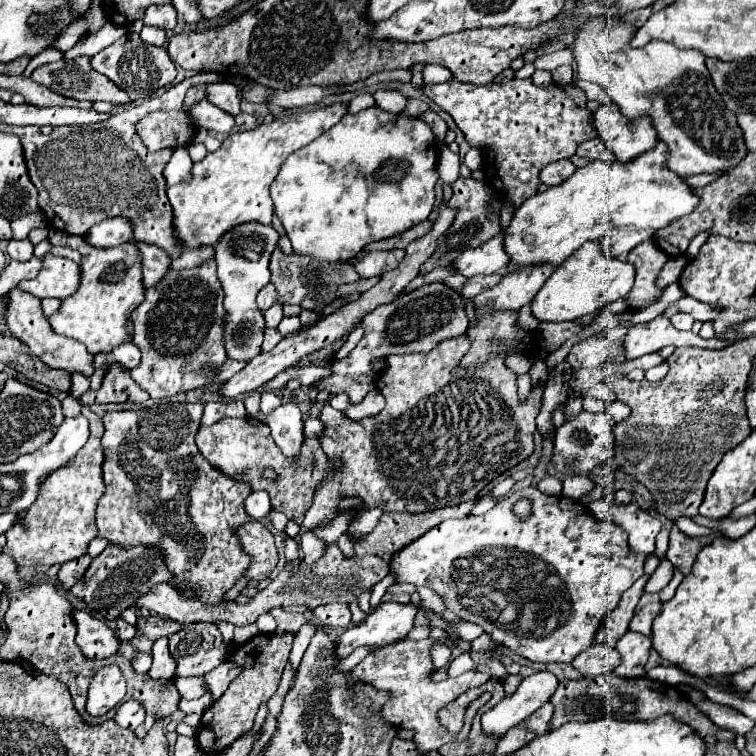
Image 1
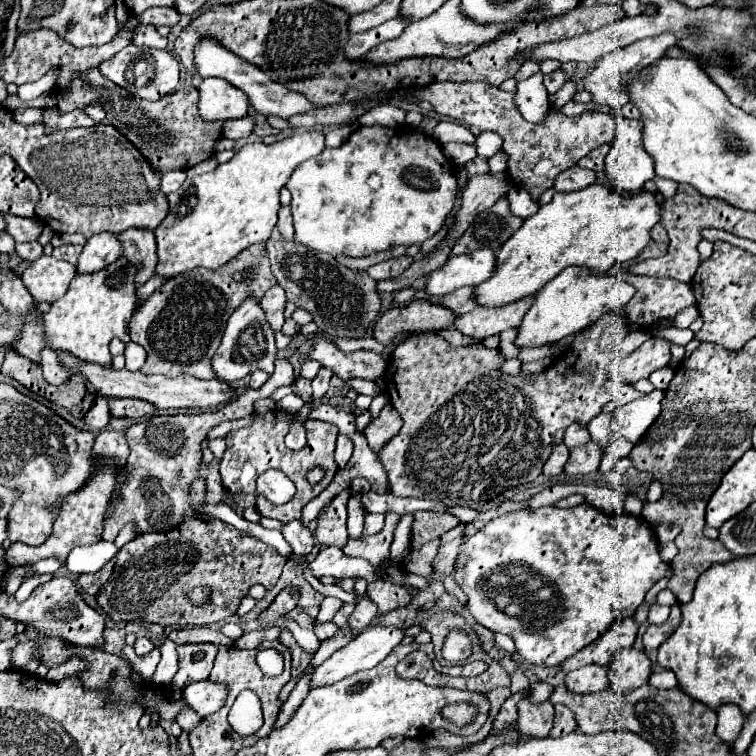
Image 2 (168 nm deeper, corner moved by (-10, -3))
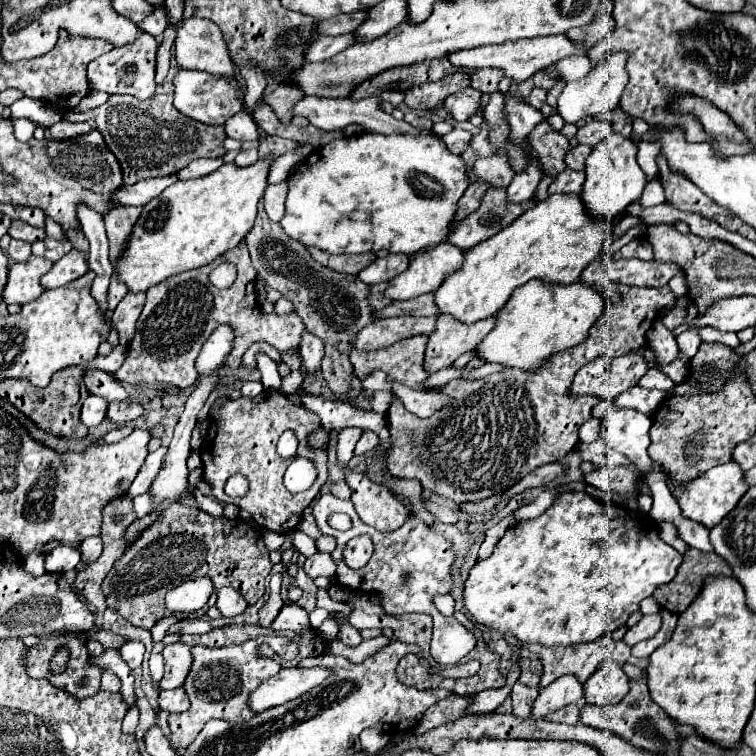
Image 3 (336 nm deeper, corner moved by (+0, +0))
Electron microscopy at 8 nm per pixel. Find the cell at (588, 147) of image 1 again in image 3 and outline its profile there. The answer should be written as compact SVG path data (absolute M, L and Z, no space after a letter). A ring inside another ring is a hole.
M578 145L578 147L570 149L566 155L566 167L574 169L574 171L584 171L584 161L590 155L590 151L592 151L592 147L586 147L586 145Z

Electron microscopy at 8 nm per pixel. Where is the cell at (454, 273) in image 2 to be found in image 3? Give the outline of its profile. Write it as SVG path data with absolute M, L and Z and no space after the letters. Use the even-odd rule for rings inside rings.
M440 243L438 247L432 247L414 257L410 267L390 281L384 297L390 301L404 301L432 293L438 289L438 283L450 275L450 271L458 271L458 267L462 267L462 259L464 253L458 247L452 243Z

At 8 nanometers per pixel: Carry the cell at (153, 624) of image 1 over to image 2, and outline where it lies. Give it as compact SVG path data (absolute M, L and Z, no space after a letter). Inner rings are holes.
M188 626L180 630L170 630L168 638L176 644L198 644L198 642L212 642L222 646L232 646L232 638L224 636L220 630L212 630L208 626Z

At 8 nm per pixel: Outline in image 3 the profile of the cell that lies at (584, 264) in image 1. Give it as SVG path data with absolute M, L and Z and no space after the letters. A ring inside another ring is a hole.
M534 279L512 293L508 303L496 313L494 329L476 345L474 353L486 363L536 371L548 363L552 355L580 345L604 307L604 297L594 287L584 283L546 287L546 283L538 283L538 279Z

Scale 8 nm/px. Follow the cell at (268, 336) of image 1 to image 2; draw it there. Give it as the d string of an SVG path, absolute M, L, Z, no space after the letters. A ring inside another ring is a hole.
M278 358L276 360L276 368L274 374L266 380L266 384L258 390L248 388L244 394L240 394L238 398L232 398L232 402L228 402L224 408L216 410L216 412L200 412L200 414L176 414L176 416L150 416L144 418L142 422L136 422L132 426L128 426L126 430L126 438L128 438L128 446L130 446L130 456L128 456L128 464L126 464L126 482L120 486L120 490L112 496L112 506L108 516L104 518L104 534L102 538L108 542L114 542L114 538L118 536L118 532L122 530L124 524L134 524L136 528L136 536L144 534L144 532L168 532L178 528L184 520L188 518L198 518L198 520L206 520L194 506L192 506L192 496L190 496L190 486L198 480L204 478L206 482L206 500L208 502L226 502L226 498L230 496L230 492L222 486L220 482L220 474L218 468L212 464L202 464L202 442L206 438L206 434L226 422L226 420L238 420L242 416L248 416L254 408L254 402L260 398L268 398L272 396L272 392L280 386L290 386L294 382L294 368L290 364L288 358Z

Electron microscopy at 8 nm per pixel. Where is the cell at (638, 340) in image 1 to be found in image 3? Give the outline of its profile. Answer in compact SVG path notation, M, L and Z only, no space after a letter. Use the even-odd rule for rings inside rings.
M638 353L604 359L596 357L588 365L584 365L570 387L572 397L596 395L606 401L616 401L616 397L634 385L638 385L640 377L648 371L648 363Z

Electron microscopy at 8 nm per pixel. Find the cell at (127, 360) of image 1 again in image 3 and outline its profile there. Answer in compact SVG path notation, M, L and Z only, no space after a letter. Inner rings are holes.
M122 345L114 347L110 355L96 355L92 361L88 361L88 369L96 369L96 371L106 371L106 373L114 373L120 365L122 359L126 357L126 349Z

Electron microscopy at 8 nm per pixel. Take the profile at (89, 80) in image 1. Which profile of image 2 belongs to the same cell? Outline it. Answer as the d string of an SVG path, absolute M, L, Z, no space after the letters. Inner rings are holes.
M90 68L84 74L72 78L72 82L56 90L58 108L68 112L74 108L86 108L90 104L98 104L106 110L106 118L112 126L120 128L122 134L156 166L160 172L168 170L186 170L190 166L196 166L198 162L206 160L214 152L216 140L222 136L222 122L208 122L198 114L198 98L200 92L194 86L184 86L180 90L174 90L172 94L150 102L144 98L136 98L116 86L114 82L108 82L100 74L98 68Z

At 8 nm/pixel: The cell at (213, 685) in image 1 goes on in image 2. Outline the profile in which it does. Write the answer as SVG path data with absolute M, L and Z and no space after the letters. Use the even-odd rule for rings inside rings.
M192 682L188 688L184 688L184 700L198 712L200 718L218 712L228 696L228 686L224 682Z

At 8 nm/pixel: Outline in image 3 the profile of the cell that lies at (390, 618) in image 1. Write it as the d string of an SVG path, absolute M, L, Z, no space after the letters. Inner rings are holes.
M324 667L280 669L278 675L260 683L248 695L248 701L246 701L248 709L254 713L262 713L266 709L284 705L284 703L300 697L302 693L310 691L318 683L322 683L322 679L326 679L326 675L328 675L328 671Z

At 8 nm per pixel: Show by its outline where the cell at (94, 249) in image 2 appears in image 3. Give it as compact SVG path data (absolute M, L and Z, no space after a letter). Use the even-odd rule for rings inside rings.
M70 251L70 255L62 257L58 263L54 263L54 267L42 275L40 283L44 289L56 289L56 287L62 287L78 277L82 277L84 273L88 271L88 265L84 261L84 255L80 251Z

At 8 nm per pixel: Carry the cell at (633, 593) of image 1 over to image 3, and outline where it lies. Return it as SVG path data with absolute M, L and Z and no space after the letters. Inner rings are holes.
M602 635L596 641L590 643L578 643L568 647L544 647L536 645L534 651L542 657L544 673L540 677L540 689L548 687L552 681L556 681L562 675L572 673L580 683L584 683L596 667L610 657L614 651L614 641L610 635Z

